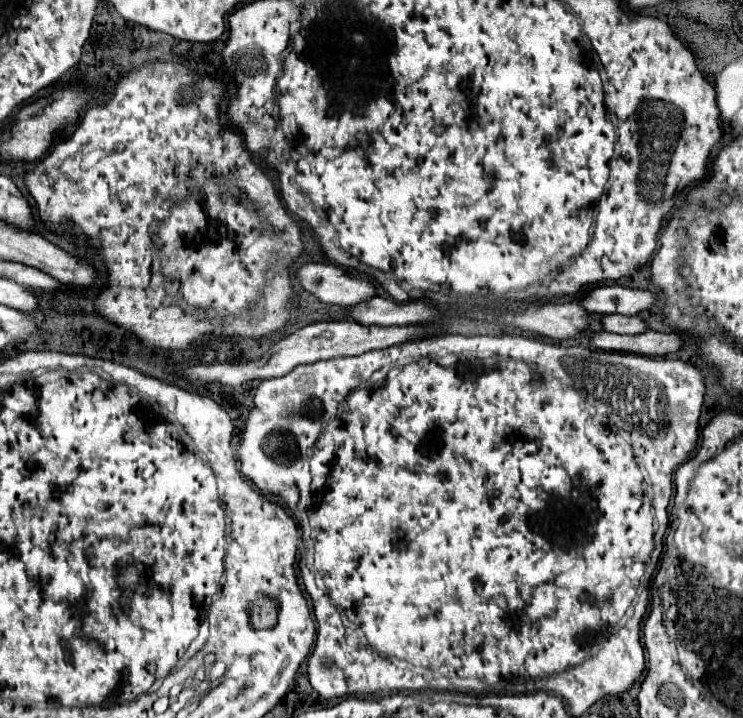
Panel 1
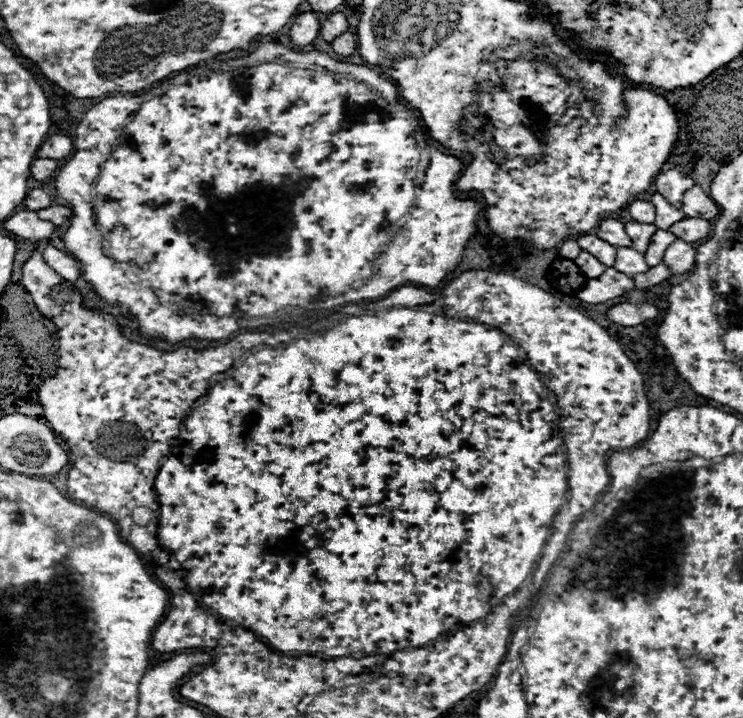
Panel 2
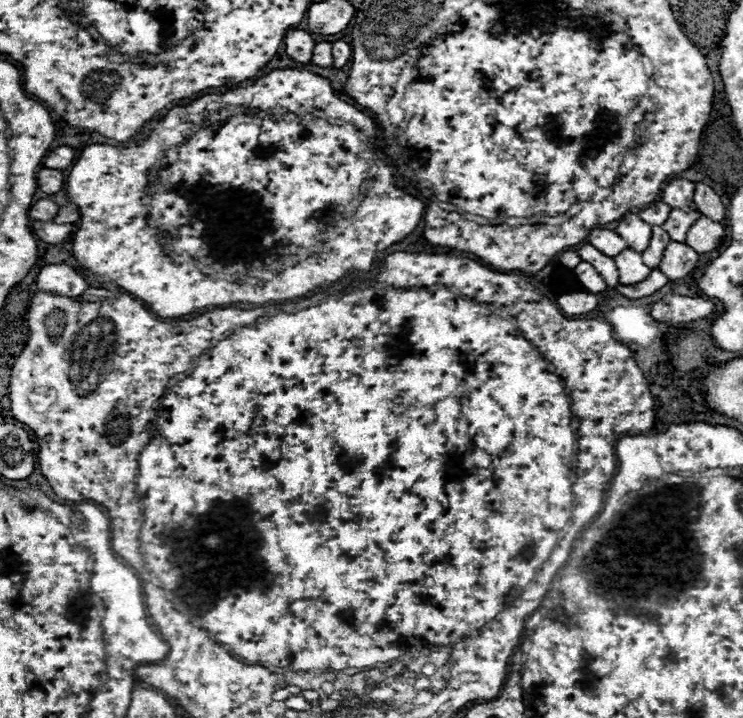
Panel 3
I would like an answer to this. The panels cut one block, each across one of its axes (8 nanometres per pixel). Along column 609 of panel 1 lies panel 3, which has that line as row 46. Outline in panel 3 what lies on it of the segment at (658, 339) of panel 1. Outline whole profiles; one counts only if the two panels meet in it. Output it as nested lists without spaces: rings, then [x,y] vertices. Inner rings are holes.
[[[336,40],[332,44],[332,56],[334,56],[334,68],[342,68],[350,60],[350,56],[352,56],[350,44],[344,42],[344,40]]]

